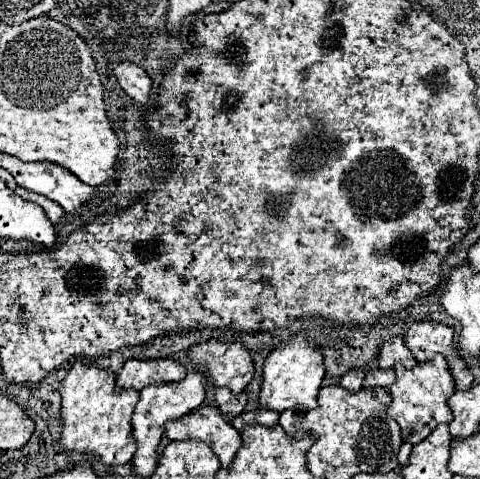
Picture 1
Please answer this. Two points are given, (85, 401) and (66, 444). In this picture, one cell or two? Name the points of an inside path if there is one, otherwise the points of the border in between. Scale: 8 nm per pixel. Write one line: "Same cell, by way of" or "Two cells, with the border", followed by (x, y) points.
Same cell, by way of (92, 415), (75, 435)

